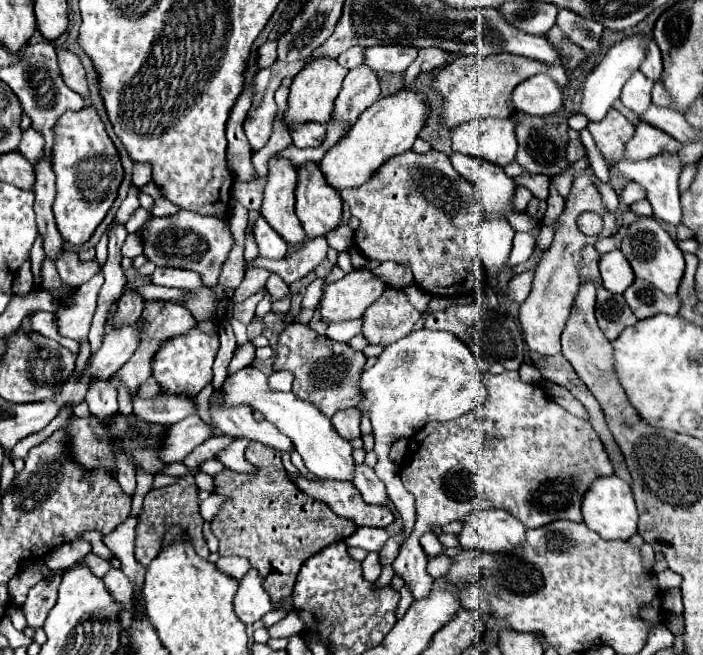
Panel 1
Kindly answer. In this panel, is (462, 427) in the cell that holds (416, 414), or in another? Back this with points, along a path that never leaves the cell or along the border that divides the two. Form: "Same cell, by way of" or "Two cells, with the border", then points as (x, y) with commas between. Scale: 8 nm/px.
Two cells, with the border (415, 434), (420, 429), (423, 429), (424, 425), (431, 424), (431, 422), (456, 420), (458, 417), (472, 412), (472, 410)

